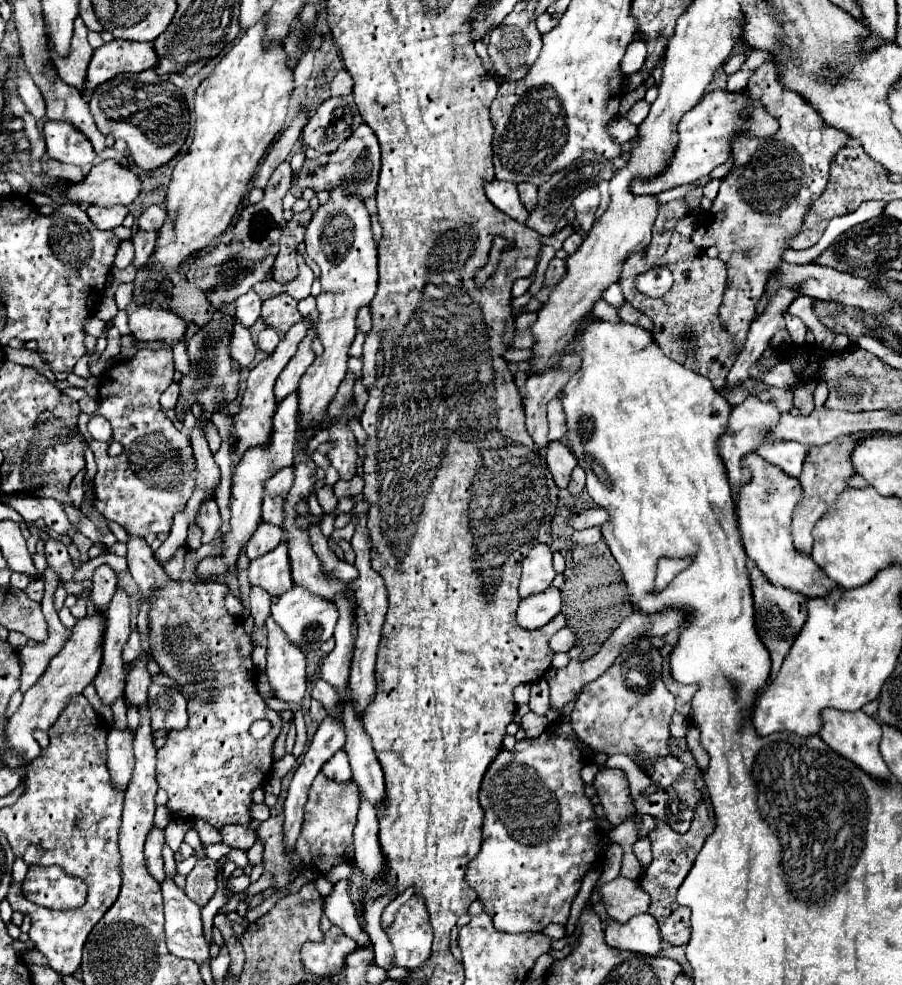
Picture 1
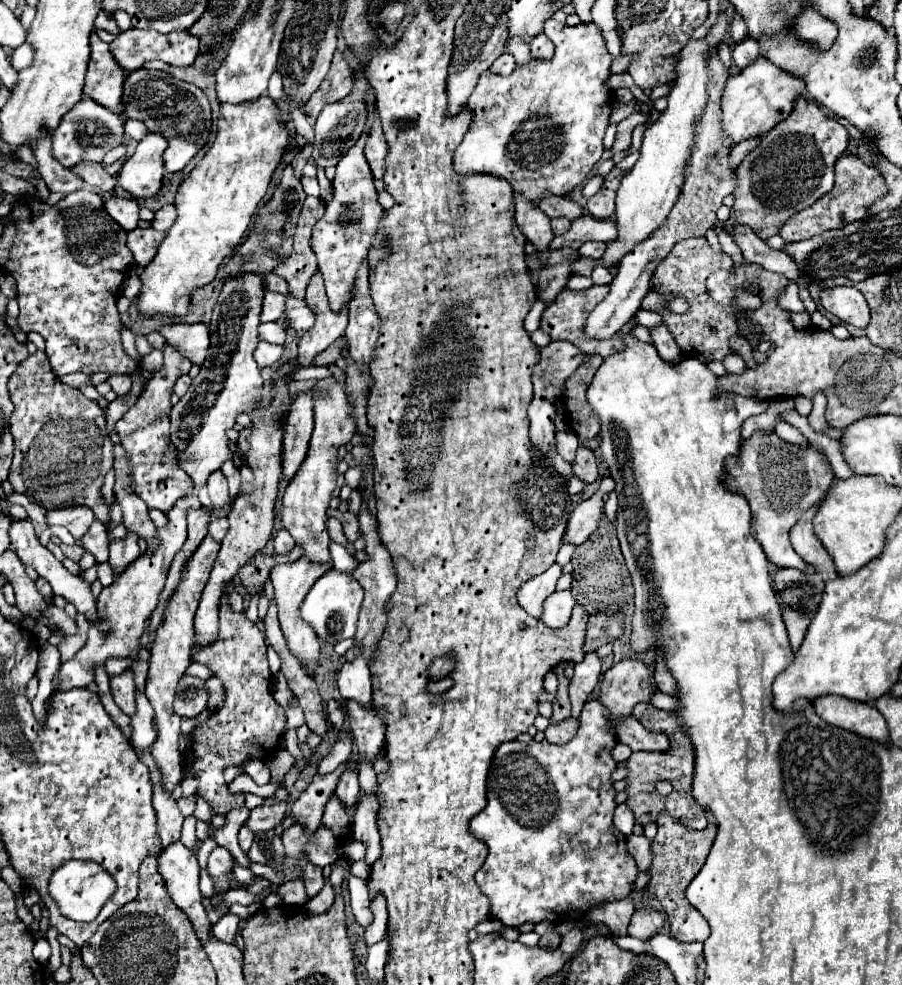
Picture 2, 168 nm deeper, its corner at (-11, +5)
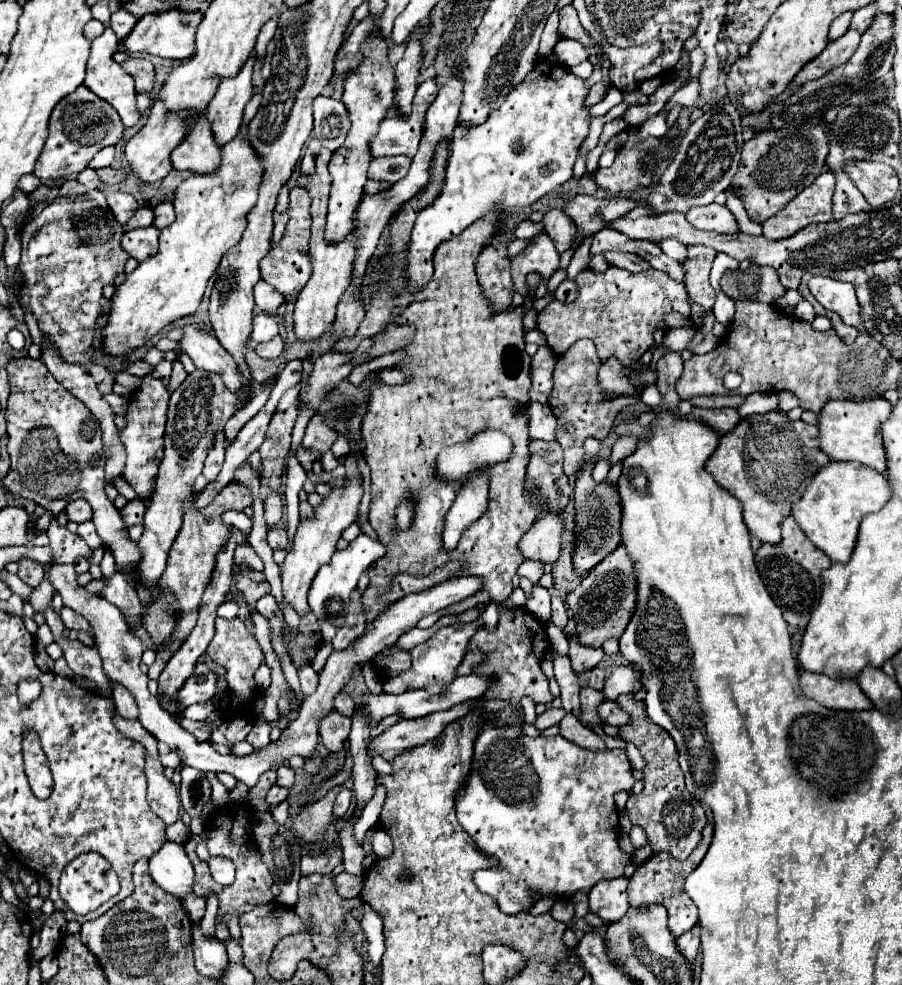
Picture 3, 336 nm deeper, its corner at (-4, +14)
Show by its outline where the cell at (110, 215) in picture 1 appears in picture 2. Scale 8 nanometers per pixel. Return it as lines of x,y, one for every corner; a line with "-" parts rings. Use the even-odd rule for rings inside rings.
110,198
104,204
106,212
124,228
124,230
134,230
138,224
138,202
136,200
128,200
128,198

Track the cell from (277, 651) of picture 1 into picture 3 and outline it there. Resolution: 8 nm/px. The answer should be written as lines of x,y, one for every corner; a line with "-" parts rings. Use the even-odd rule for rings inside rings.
345,477
345,483
343,485
333,485
331,493
327,497
323,497
321,505
317,505
313,509
313,517
299,521
293,547
291,547
285,563
281,565
281,579
283,579
285,601
289,601
299,615
309,613
307,593
311,589
311,583
313,583
317,571
323,565
327,565
327,561
331,561
331,555
337,549
337,539
341,537
341,531
345,527
349,527
357,519
357,509
359,509
361,497
363,497
361,479
351,481
351,479

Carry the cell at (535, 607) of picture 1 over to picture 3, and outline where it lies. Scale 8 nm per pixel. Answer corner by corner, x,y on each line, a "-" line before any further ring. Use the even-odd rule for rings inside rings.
553,597
553,615
551,615
551,621
553,621
559,629
563,629
563,627
567,625
565,603
563,603
563,599
559,599
559,597

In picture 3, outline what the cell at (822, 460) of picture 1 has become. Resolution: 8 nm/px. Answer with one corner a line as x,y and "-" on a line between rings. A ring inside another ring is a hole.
787,517
783,521
781,531
783,531
783,539
777,547
769,543
761,543
761,547
755,551
755,563
771,599
783,609
785,621
791,627
803,629
809,623
811,613
819,605
821,571
831,565
831,559
819,549
815,549
815,545
805,537
805,533
799,529
793,517

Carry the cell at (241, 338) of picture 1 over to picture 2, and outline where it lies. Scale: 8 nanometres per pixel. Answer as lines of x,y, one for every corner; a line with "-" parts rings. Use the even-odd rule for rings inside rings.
258,342
256,352
254,352
254,358
260,368
274,366
280,360
280,356
282,356
282,346
276,346
270,342

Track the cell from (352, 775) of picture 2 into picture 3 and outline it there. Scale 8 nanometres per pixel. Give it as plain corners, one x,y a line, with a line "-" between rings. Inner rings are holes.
343,789
339,795
337,795
337,799
335,799
335,807
333,807
333,817
337,817
337,819
341,819
345,813
347,813
347,809
349,809
349,805
351,805
351,791
349,789

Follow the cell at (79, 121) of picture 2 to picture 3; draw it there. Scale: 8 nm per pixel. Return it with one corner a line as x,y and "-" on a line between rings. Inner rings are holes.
79,85
73,93
63,97
49,119
49,137
35,163
33,175
39,179
71,179
83,171
93,155
107,145
117,145
123,137
123,123
117,111
85,85

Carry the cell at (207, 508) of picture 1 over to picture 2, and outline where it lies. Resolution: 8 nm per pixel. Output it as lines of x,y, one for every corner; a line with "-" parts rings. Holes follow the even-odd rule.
220,470
212,472
208,478
208,490
210,490
210,500
212,500
212,510
220,510
230,504
230,494
228,494
228,482

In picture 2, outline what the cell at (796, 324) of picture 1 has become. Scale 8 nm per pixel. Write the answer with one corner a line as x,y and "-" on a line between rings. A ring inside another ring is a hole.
790,282
788,286
778,295
778,304
790,312
806,312
799,296
799,287
796,282

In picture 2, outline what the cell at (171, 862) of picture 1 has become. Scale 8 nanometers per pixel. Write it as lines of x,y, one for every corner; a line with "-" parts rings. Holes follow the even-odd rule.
174,842
162,850
158,858
158,870
166,882
170,898
176,906
180,906
194,926
212,926
206,910
202,906
202,894
198,888
198,860
196,854
190,852
182,842

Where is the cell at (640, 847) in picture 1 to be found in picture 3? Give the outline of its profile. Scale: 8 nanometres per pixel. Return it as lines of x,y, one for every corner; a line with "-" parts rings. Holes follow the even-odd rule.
619,877
615,881
599,881
599,883
595,883
591,893
589,893
591,913
601,917
605,923
619,921
629,909
627,883
629,881
625,877

